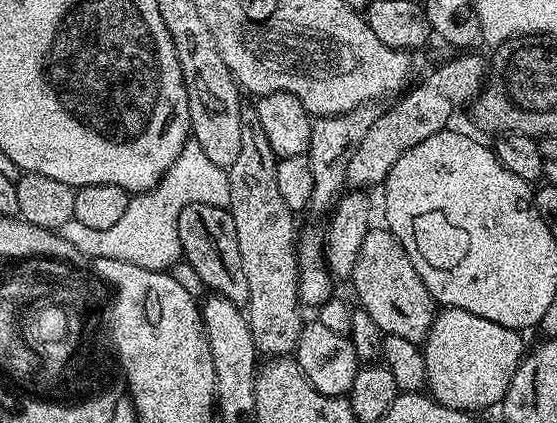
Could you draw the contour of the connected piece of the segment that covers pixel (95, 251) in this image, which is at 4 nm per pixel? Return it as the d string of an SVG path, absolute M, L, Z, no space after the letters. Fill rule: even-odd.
M187 139L172 167L168 167L166 174L154 186L144 193L131 196L124 215L112 227L108 227L108 231L87 227L73 220L64 223L64 227L56 232L68 239L74 253L96 259L120 259L145 269L170 271L182 257L178 220L180 211L184 211L188 203L212 203L212 207L221 209L227 208L230 203L227 170L216 167L216 163L204 155L200 143L193 139Z

